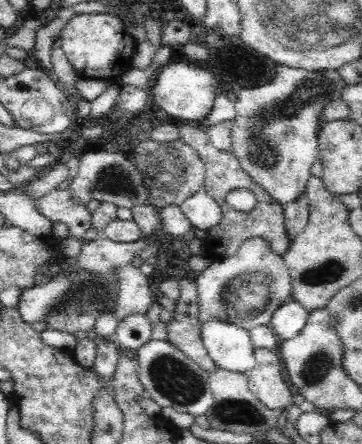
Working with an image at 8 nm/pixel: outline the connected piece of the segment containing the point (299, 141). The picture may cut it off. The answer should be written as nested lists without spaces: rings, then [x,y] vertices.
[[[274,66],[270,84],[244,88],[238,92],[234,103],[236,117],[231,130],[232,152],[238,157],[248,177],[278,205],[290,205],[298,201],[306,191],[312,163],[319,156],[317,134],[322,125],[322,110],[326,104],[341,99],[346,86],[336,69],[309,73],[303,69]]]

